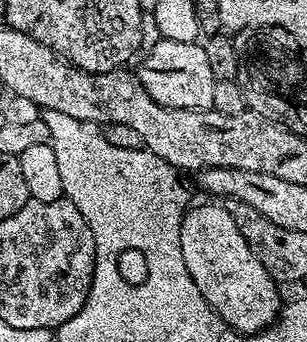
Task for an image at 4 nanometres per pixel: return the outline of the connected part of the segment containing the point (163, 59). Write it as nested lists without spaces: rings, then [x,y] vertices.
[[[160,38],[153,47],[144,52],[141,68],[136,68],[138,81],[161,107],[203,111],[212,108],[217,78],[211,73],[211,64],[200,42],[171,41]]]

